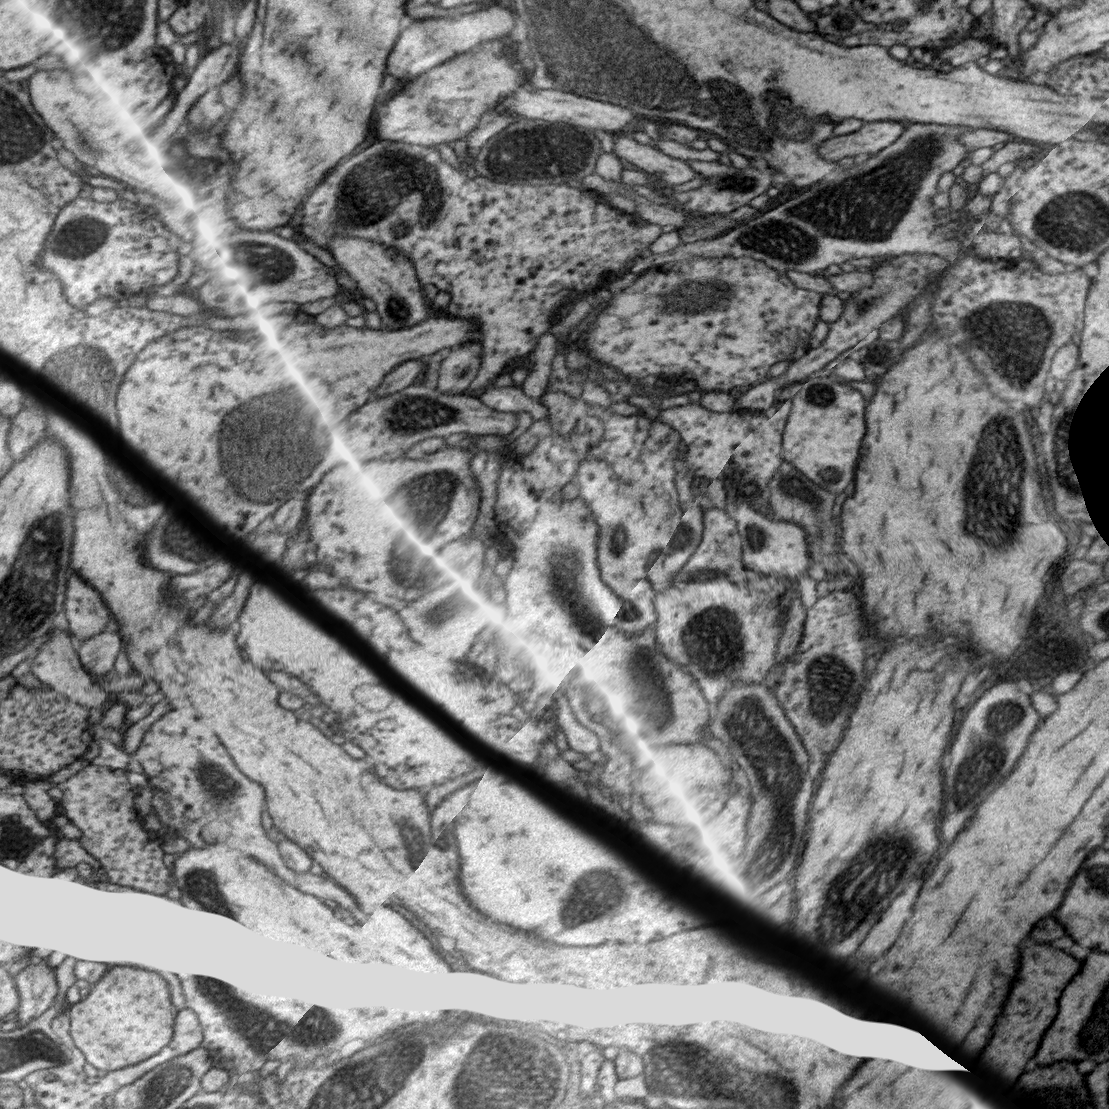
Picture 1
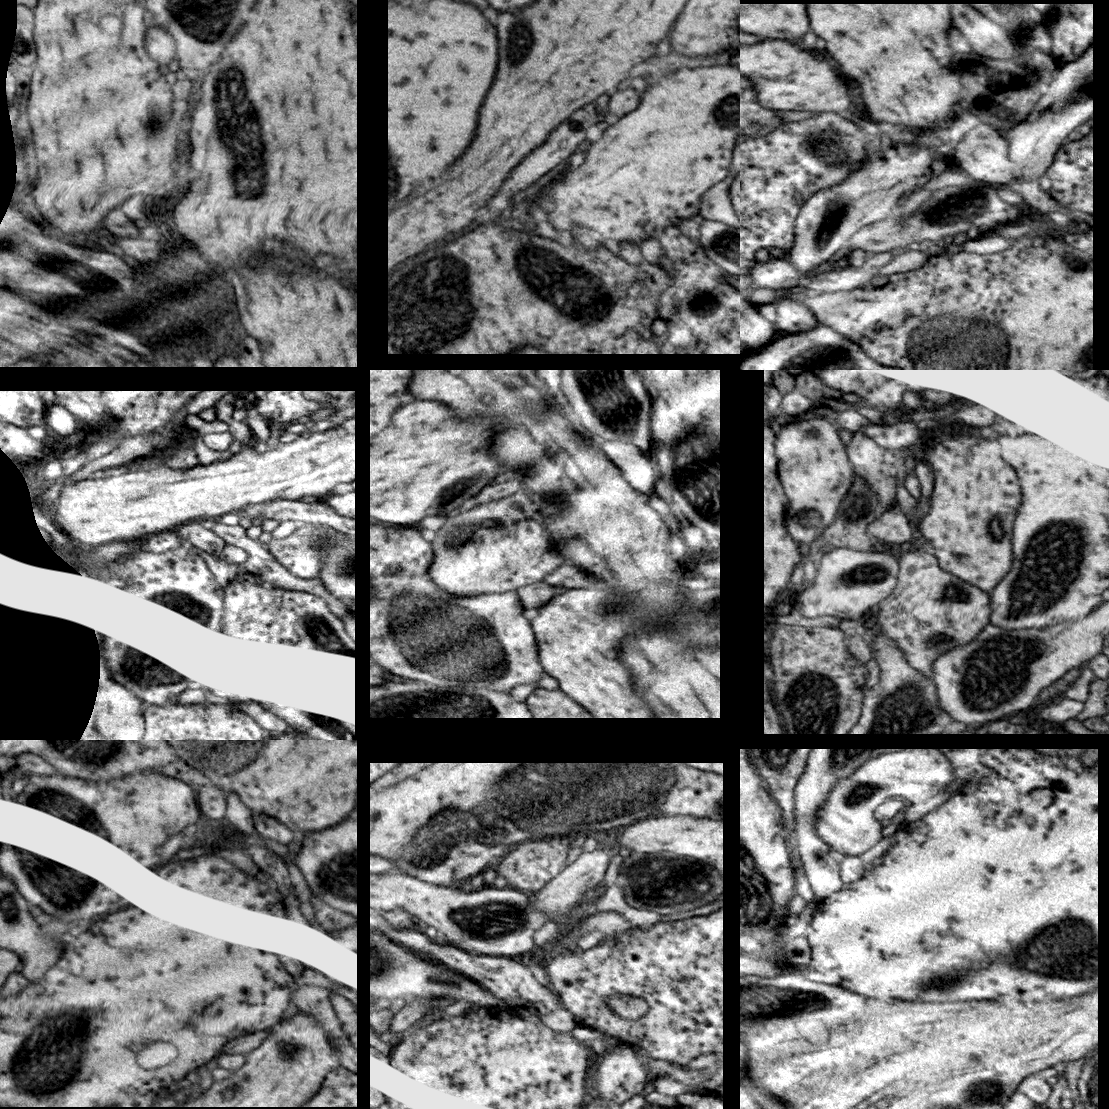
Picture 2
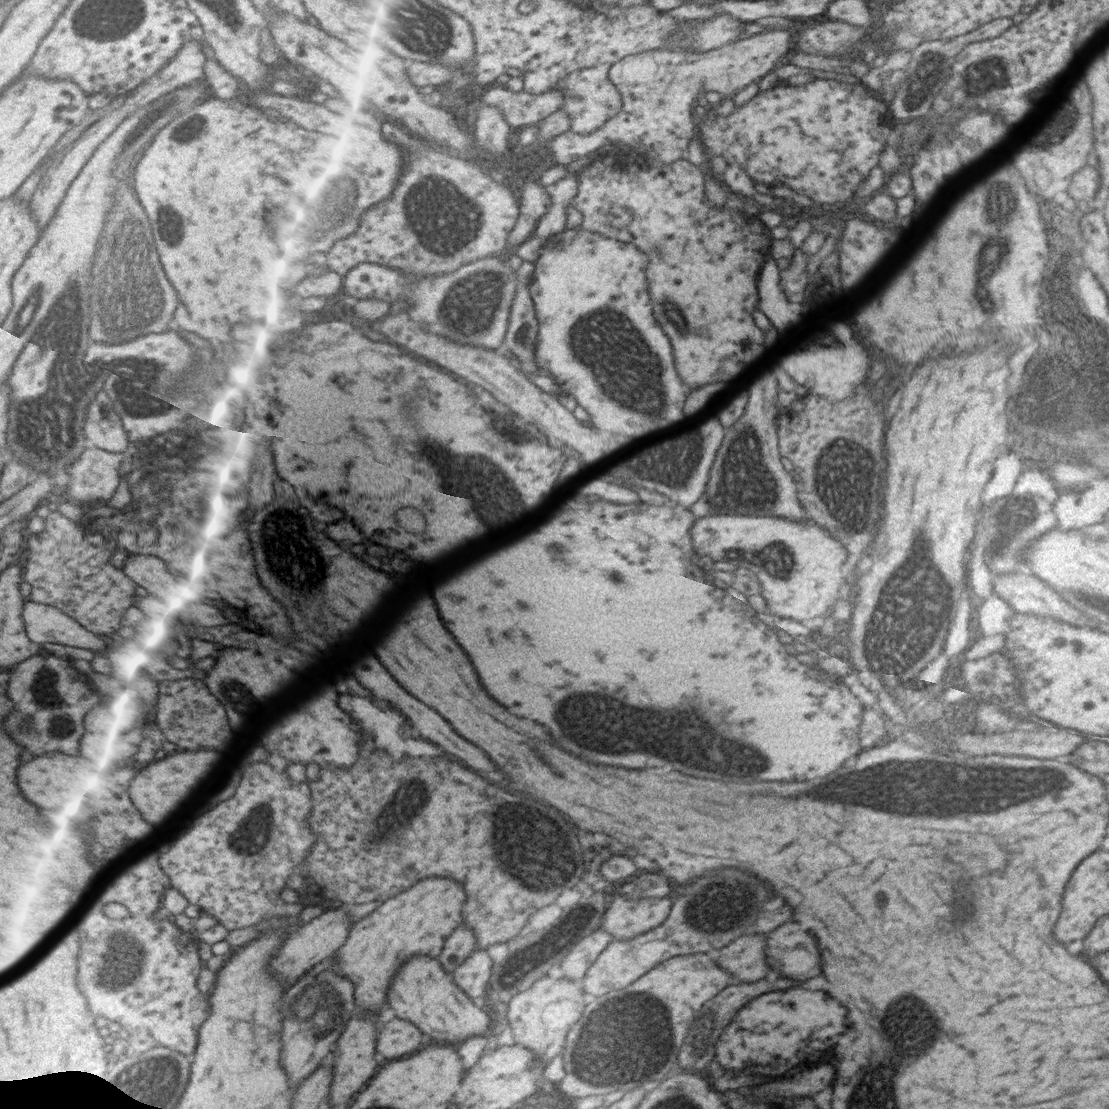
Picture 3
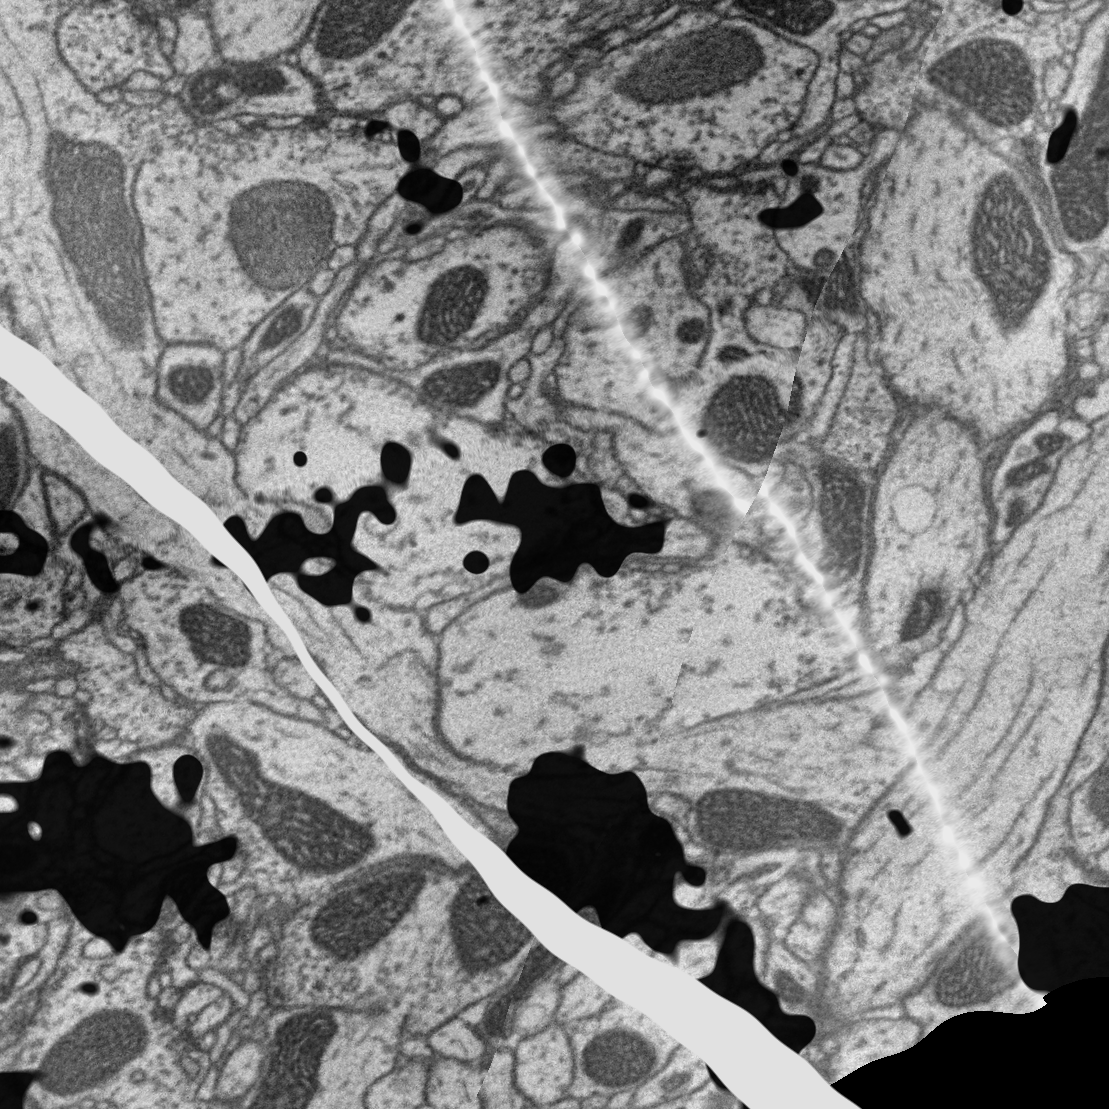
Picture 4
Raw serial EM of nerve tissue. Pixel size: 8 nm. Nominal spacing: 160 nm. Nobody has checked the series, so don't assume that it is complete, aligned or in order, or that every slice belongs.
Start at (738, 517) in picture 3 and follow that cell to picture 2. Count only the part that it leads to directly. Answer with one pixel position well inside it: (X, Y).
(846, 821)

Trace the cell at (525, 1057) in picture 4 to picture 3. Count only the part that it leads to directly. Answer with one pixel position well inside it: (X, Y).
(540, 1018)

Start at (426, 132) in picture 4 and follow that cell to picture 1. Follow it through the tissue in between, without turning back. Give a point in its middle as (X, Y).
(388, 278)

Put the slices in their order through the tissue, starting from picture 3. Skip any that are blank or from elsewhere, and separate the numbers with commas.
3, 2, 1, 4

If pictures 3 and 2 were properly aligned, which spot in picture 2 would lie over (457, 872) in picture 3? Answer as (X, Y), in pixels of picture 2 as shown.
(493, 325)

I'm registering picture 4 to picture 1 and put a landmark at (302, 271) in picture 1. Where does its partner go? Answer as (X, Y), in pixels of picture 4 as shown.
(307, 87)

